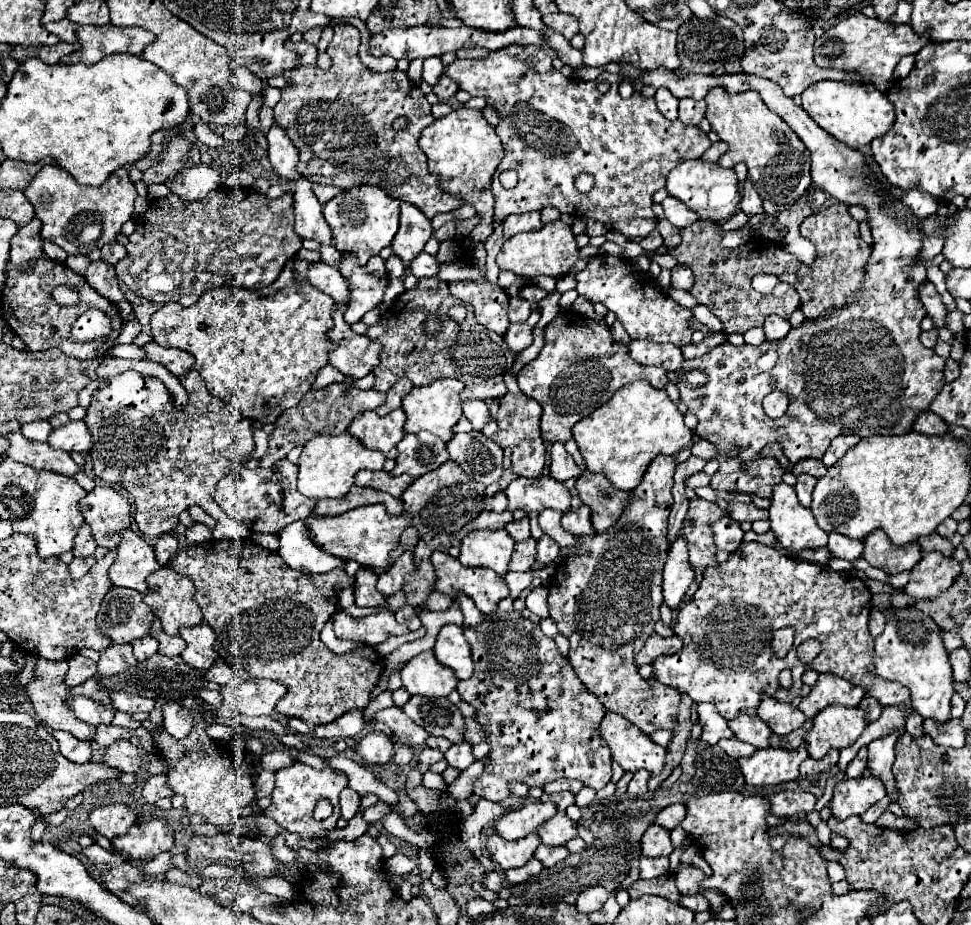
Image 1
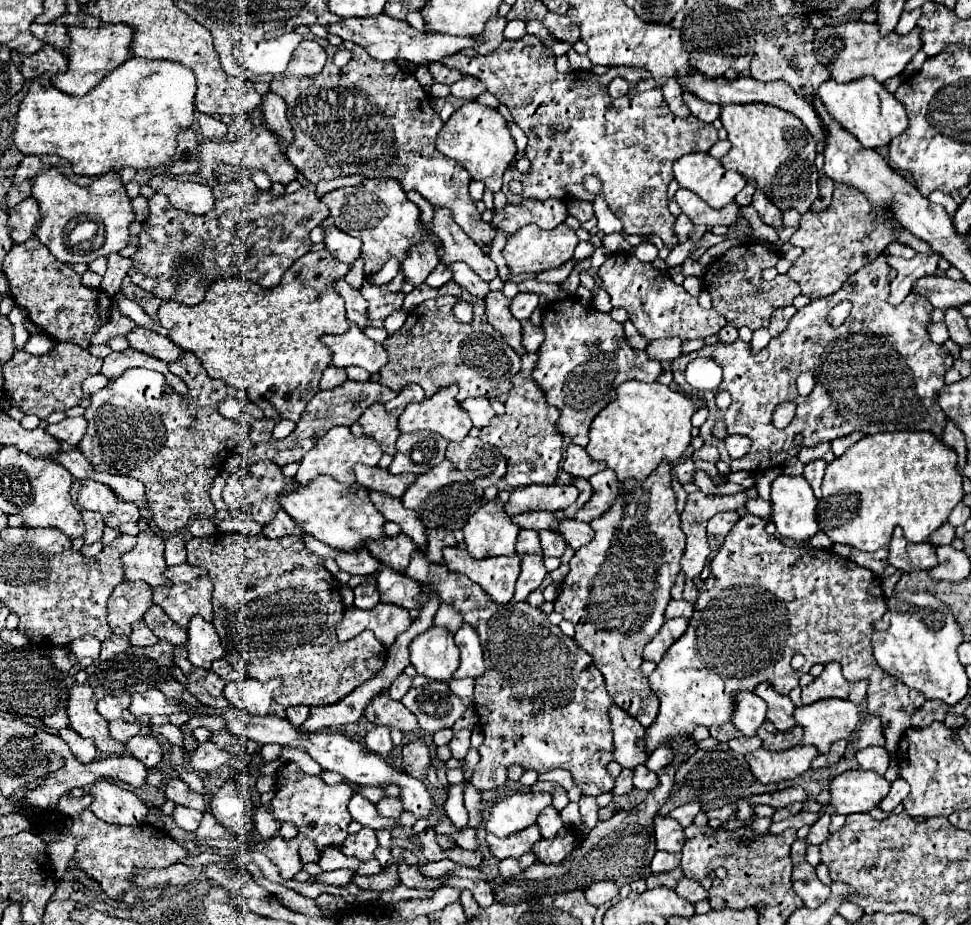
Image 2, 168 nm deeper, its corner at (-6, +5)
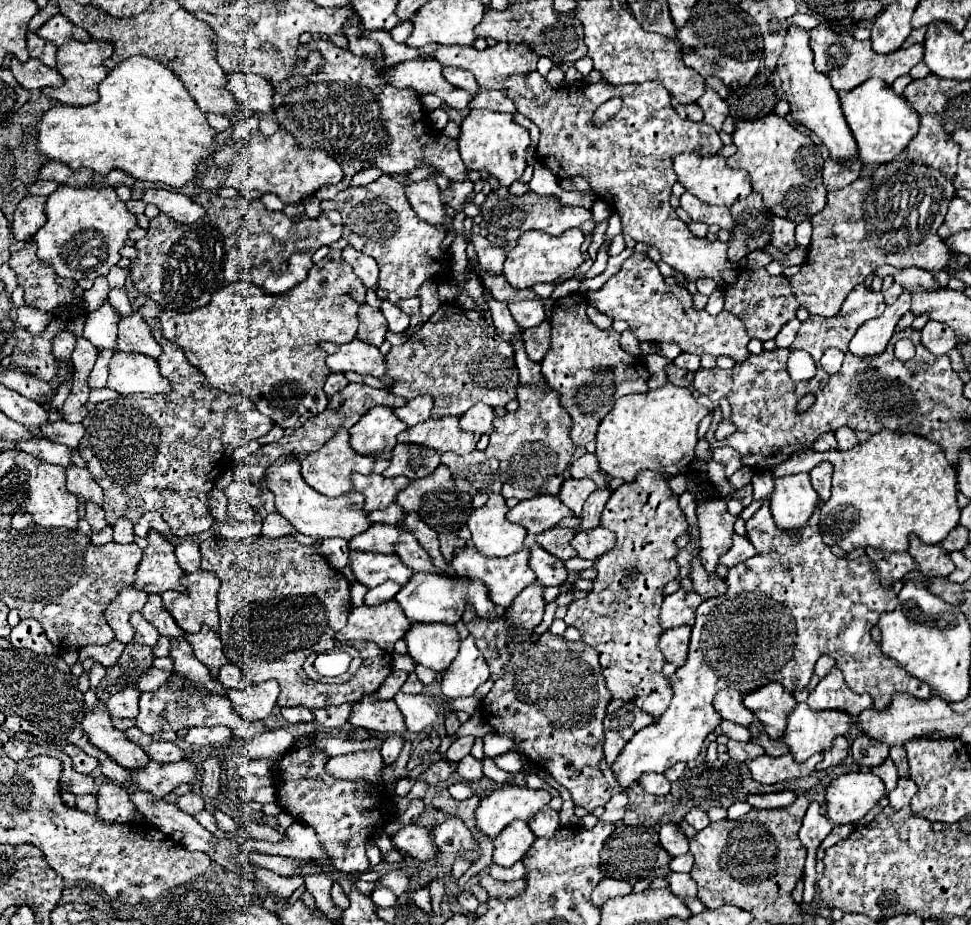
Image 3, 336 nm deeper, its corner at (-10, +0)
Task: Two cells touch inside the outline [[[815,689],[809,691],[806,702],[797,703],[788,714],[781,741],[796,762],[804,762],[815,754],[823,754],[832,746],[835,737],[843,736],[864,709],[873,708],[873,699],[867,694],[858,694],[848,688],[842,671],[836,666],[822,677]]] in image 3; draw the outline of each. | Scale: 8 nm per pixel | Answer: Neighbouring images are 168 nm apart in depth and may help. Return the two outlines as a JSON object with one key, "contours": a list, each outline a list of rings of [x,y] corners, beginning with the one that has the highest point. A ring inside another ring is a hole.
{"contours":[[[[836,666],[822,677],[815,689],[809,691],[807,705],[816,711],[845,711],[858,718],[864,709],[873,708],[873,699],[867,694],[858,694],[848,688],[842,671]]],[[[806,702],[797,703],[796,707],[788,714],[781,741],[788,747],[788,752],[796,762],[804,762],[815,754],[823,754],[832,746],[835,737],[843,736],[853,724],[852,718],[845,711],[816,711]]]]}

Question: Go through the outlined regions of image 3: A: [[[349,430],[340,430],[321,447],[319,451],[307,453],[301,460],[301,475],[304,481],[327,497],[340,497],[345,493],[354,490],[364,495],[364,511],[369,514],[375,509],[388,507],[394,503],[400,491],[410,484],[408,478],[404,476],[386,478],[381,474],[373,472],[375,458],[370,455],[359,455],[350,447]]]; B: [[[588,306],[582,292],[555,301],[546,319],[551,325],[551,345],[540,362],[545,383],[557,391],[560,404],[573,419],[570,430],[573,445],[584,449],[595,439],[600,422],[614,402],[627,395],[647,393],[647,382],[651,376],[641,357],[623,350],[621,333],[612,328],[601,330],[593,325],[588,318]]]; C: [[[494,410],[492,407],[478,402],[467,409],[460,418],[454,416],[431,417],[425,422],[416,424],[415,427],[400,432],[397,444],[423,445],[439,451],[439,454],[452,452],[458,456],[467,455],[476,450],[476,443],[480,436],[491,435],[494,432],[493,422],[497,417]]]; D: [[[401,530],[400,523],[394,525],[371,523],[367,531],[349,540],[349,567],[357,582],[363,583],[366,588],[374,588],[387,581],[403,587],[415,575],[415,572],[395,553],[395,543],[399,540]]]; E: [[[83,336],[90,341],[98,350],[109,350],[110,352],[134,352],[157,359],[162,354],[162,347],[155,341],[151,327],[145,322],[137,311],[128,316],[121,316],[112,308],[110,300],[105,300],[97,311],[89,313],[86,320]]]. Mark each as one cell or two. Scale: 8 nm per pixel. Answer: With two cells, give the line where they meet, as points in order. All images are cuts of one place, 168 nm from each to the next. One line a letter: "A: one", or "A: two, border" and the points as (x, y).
A: two, border (373, 472), (362, 474), (356, 471), (351, 476), (352, 489)
B: one
C: two, border (459, 418), (459, 426), (463, 430), (479, 436)
D: two, border (349, 550), (381, 553), (394, 552)
E: two, border (121, 316), (116, 326), (116, 351)

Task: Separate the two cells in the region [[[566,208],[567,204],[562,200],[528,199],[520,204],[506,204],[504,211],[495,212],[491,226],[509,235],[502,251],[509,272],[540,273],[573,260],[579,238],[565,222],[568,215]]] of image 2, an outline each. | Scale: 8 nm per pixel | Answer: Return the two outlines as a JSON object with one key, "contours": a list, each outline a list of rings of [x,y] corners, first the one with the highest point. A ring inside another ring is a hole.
{"contours":[[[[524,200],[520,204],[506,204],[504,211],[495,212],[491,226],[512,235],[528,224],[553,230],[565,222],[567,204],[562,200]]],[[[561,222],[560,225],[550,231],[538,227],[536,224],[528,224],[520,228],[518,232],[509,235],[502,255],[504,255],[509,272],[513,274],[522,272],[540,273],[549,268],[558,268],[558,266],[572,261],[574,249],[579,244],[578,239],[576,232],[566,222]]]]}

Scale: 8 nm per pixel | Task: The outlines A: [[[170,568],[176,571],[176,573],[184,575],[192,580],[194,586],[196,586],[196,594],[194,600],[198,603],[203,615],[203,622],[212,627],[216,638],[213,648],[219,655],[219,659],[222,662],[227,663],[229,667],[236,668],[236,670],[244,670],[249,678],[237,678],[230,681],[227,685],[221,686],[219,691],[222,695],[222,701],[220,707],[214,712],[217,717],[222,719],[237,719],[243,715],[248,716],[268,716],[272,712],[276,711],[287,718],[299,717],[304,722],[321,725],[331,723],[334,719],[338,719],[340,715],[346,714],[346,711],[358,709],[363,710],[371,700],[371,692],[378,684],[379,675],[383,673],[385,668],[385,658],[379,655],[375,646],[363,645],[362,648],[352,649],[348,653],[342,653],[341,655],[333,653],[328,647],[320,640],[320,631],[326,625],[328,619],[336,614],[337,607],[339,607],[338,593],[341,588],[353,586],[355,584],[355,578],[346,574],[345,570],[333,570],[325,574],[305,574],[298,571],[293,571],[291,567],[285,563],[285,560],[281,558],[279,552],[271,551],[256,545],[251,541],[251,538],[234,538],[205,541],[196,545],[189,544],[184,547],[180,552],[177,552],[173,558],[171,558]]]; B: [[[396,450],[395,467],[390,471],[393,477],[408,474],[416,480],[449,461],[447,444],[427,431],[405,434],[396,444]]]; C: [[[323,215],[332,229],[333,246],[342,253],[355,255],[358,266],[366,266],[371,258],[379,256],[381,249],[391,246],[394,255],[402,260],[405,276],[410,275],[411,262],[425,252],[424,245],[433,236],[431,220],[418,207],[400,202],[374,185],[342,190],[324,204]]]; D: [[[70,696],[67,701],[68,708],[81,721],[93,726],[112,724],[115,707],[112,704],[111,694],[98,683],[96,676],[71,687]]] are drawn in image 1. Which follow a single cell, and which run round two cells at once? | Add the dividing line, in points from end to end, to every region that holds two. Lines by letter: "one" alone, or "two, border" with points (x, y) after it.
A: two, border (249, 678), (270, 678), (281, 682), (285, 686), (285, 693), (276, 703), (275, 710)
B: one
C: two, border (401, 202), (399, 204), (399, 226), (391, 240), (391, 245)
D: two, border (71, 697), (78, 694), (86, 695), (99, 700), (103, 704), (111, 704)

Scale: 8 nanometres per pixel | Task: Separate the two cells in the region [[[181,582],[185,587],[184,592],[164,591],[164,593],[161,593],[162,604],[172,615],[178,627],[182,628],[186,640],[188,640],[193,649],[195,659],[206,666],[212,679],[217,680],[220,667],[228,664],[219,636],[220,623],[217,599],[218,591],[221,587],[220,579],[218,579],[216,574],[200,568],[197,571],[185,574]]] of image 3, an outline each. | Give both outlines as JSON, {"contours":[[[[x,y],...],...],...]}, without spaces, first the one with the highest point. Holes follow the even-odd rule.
{"contours":[[[[200,568],[197,571],[185,574],[181,582],[185,587],[184,592],[164,591],[164,593],[161,593],[161,597],[162,604],[172,615],[178,627],[182,628],[183,634],[197,633],[203,626],[210,627],[214,632],[219,632],[217,599],[221,584],[217,575]]],[[[203,626],[197,633],[185,634],[185,636],[193,649],[195,659],[206,666],[212,679],[217,680],[220,667],[228,664],[228,659],[223,653],[219,632]]]]}

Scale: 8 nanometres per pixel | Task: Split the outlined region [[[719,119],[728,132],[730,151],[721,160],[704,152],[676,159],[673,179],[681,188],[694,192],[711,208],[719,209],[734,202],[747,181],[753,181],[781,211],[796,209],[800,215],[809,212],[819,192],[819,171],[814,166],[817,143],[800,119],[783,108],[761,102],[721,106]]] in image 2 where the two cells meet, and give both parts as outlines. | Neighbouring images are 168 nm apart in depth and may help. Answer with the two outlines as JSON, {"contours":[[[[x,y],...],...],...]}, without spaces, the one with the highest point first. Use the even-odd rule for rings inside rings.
{"contours":[[[[761,102],[721,106],[719,119],[731,143],[730,151],[720,160],[722,166],[753,181],[781,211],[796,209],[800,215],[809,212],[819,192],[819,171],[814,166],[817,143],[800,119]]],[[[693,152],[685,154],[674,161],[673,179],[680,184],[681,188],[694,192],[702,198],[711,208],[724,208],[735,201],[736,196],[747,186],[747,178],[742,174],[727,170],[720,160],[710,153]]]]}

